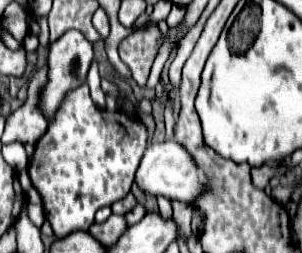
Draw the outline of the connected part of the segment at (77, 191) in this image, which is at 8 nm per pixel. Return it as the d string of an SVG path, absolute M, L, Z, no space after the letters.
M82 85L74 91L70 91L62 103L62 107L56 113L56 119L48 125L44 137L36 143L34 157L30 159L28 173L34 183L34 187L40 191L44 199L44 213L50 221L56 237L66 237L72 231L88 231L94 223L94 213L104 207L120 201L124 195L130 193L130 187L134 183L136 165L140 165L140 157L146 149L146 127L142 121L134 121L128 115L122 113L110 113L102 111L94 105L90 99L88 85Z

